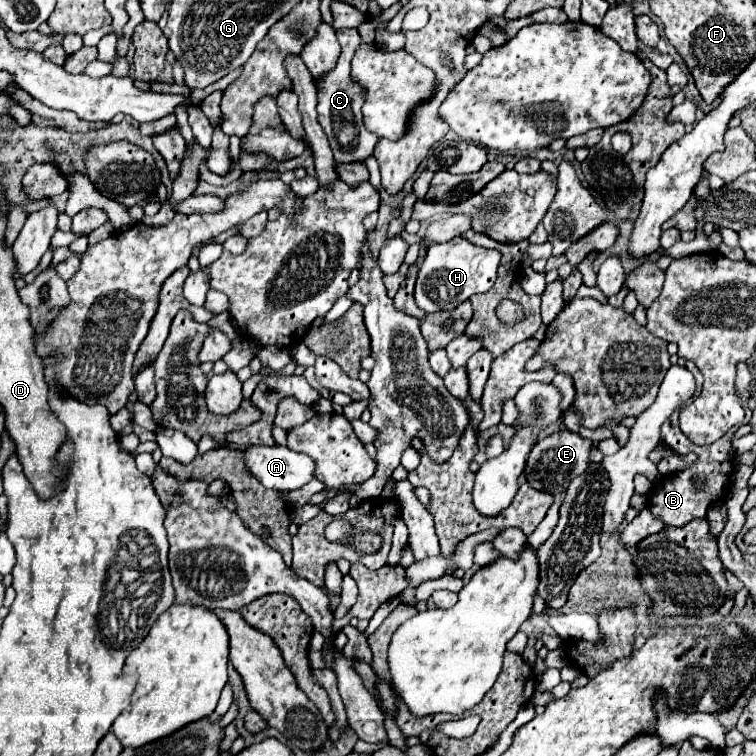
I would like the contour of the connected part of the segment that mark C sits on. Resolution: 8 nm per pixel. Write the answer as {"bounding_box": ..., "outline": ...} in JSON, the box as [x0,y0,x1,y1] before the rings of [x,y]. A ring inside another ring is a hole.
{"bounding_box":[318,29,378,163],"outline":[[[338,29],[336,35],[342,45],[342,55],[334,71],[326,73],[324,79],[318,81],[318,121],[330,141],[336,163],[358,163],[358,161],[364,163],[368,157],[372,157],[378,137],[370,133],[362,123],[360,107],[362,107],[364,95],[362,95],[362,89],[350,79],[350,61],[360,45],[360,37],[356,29]],[[354,139],[356,139],[356,147],[354,147]]]}

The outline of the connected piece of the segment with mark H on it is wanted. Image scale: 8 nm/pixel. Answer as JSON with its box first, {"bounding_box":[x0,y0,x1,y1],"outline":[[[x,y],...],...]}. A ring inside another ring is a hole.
{"bounding_box":[414,237,500,313],"outline":[[[454,237],[446,243],[428,247],[426,259],[420,267],[414,299],[424,313],[452,311],[460,303],[468,301],[476,293],[486,293],[496,283],[496,269],[500,263],[500,253],[494,249],[484,249],[468,243],[462,237]]]}

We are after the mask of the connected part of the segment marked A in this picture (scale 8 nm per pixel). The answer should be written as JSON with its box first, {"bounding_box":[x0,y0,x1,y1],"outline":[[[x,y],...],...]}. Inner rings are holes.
{"bounding_box":[242,445,314,491],"outline":[[[248,445],[242,449],[244,453],[244,465],[254,475],[266,489],[276,489],[276,491],[290,491],[290,489],[300,489],[306,485],[310,479],[314,479],[314,461],[308,455],[290,451],[288,447],[254,447]]]}

